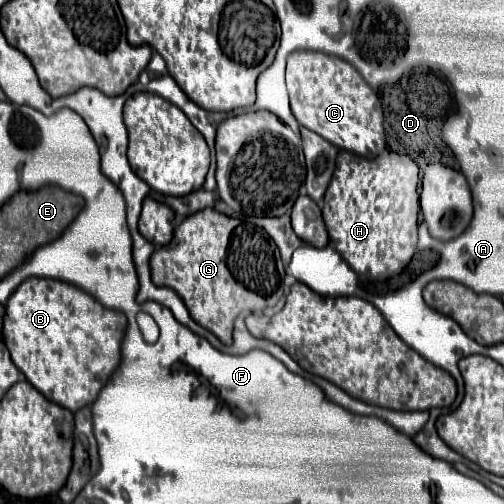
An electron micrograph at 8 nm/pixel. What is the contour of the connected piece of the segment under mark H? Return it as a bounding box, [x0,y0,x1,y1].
[322,150,420,280]

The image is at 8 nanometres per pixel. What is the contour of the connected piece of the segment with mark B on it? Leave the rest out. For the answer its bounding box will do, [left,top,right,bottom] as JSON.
[2,278,124,412]

